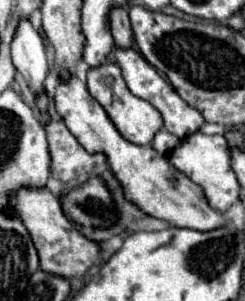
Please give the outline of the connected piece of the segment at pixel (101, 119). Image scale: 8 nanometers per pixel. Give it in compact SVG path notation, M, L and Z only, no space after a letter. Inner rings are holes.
M71 77L67 83L57 83L55 107L69 131L89 153L103 153L107 157L115 179L123 187L125 199L135 203L143 213L167 221L173 227L191 227L197 231L211 231L229 223L207 205L201 187L197 187L195 183L191 183L191 179L187 179L187 175L171 167L167 157L159 155L151 145L135 145L123 139L115 125L109 121L103 107L89 95L85 83L77 77Z

